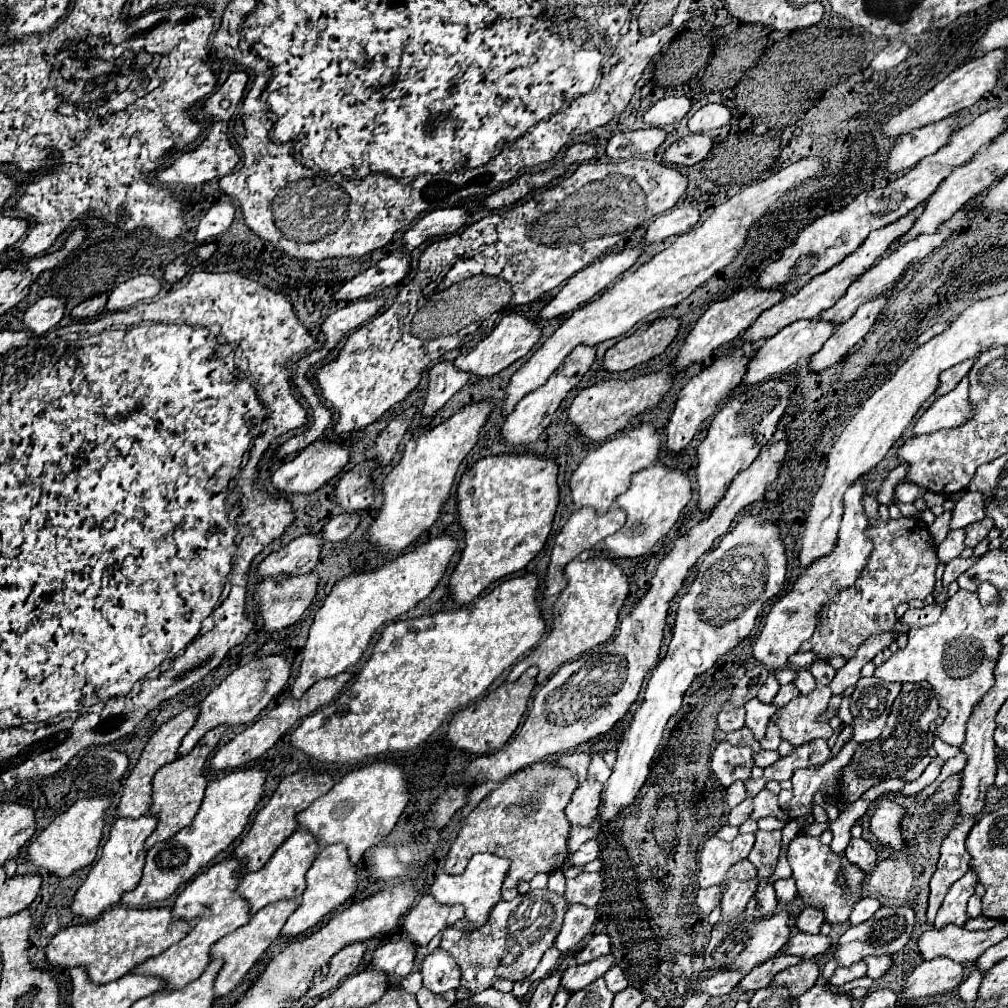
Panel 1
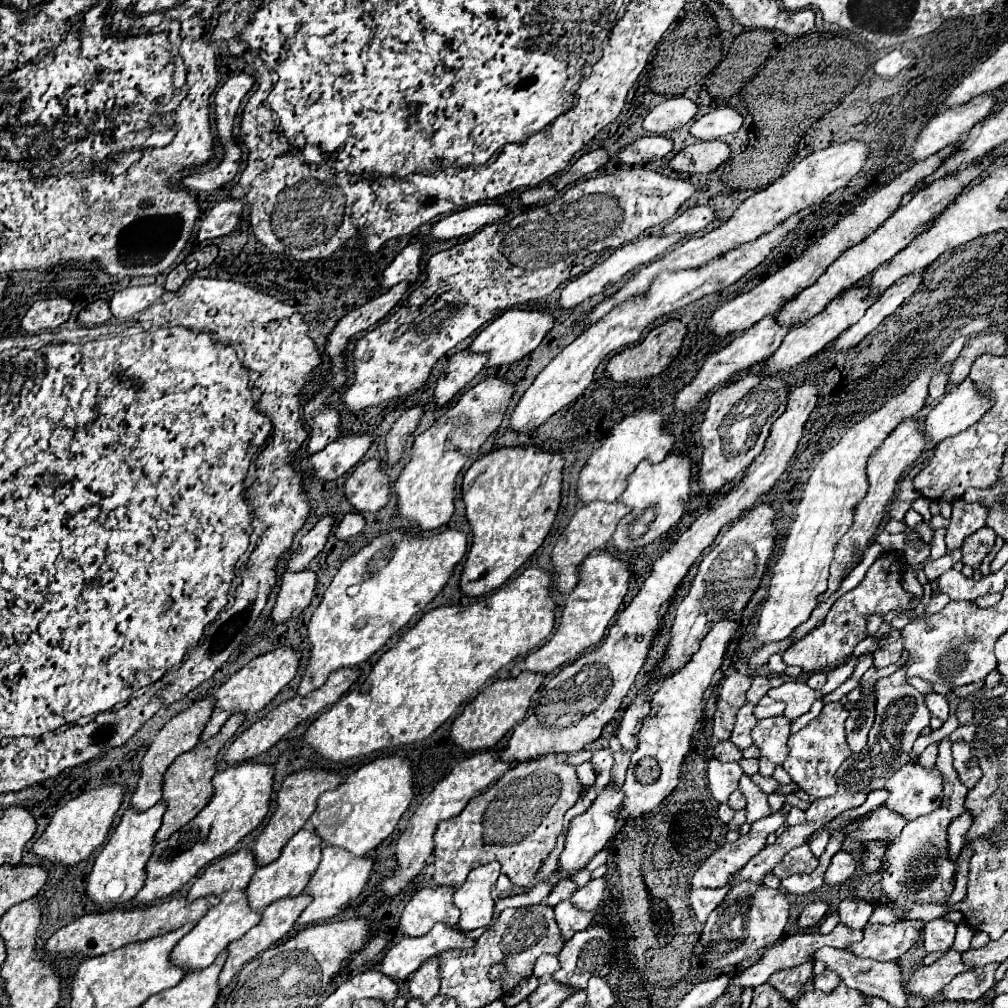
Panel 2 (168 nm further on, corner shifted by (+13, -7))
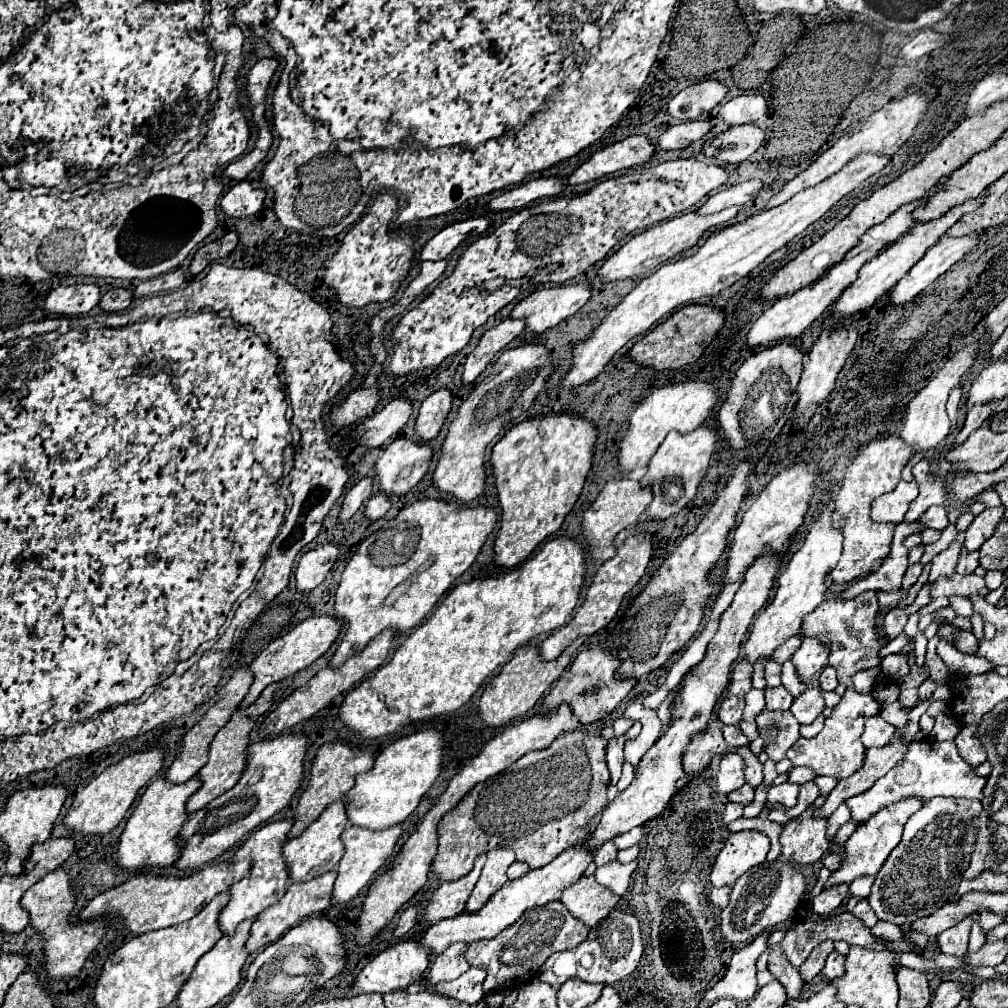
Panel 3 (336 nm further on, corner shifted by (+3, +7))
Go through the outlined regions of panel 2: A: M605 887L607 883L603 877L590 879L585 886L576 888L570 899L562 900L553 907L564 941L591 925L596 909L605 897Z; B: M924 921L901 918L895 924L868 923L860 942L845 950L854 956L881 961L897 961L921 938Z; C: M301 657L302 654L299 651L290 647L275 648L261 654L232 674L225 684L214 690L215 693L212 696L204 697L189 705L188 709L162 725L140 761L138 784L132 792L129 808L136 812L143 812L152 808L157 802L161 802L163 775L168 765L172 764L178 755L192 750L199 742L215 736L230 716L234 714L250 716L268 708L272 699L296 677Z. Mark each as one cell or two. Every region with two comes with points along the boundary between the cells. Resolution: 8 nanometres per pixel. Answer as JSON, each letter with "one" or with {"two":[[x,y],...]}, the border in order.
{"A":{"two":[[570,899],[579,909],[595,911]]},"B":"one","C":{"two":[[212,696],[213,706],[211,713],[199,734],[199,741]]}}

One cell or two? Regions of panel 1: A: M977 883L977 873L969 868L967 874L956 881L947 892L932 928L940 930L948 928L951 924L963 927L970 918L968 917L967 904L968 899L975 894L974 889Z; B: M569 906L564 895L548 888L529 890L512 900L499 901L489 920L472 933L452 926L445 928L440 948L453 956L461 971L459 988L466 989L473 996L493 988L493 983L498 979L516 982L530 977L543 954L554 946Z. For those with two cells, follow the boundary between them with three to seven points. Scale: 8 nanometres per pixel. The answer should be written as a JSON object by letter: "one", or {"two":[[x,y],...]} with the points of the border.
{"A":"one","B":"one"}

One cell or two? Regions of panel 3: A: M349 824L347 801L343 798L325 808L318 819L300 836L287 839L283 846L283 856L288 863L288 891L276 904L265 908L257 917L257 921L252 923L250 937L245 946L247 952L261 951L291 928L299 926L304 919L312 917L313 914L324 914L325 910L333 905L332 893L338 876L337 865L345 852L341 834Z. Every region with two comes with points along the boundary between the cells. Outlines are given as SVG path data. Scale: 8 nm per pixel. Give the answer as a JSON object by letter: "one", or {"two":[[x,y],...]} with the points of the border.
{"A":{"two":[[336,869],[325,871],[309,880],[289,883]]}}

